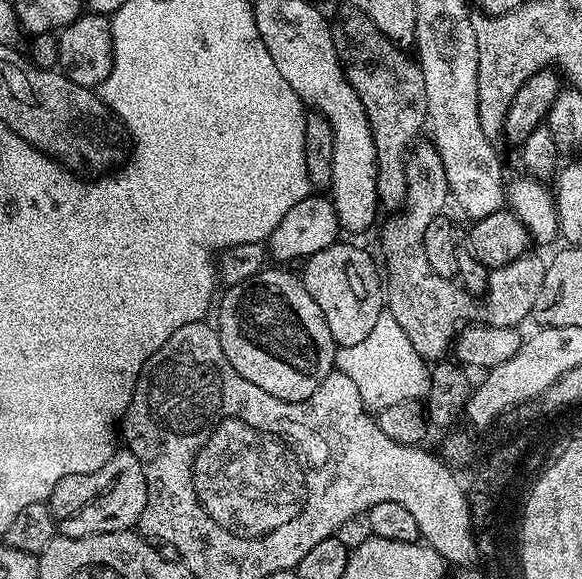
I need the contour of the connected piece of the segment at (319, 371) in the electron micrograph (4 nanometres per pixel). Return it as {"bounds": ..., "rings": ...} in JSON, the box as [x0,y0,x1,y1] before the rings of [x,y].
{"bounds":[216,268,335,402],"rings":[[[264,268],[256,276],[229,287],[222,303],[220,298],[216,321],[220,348],[224,356],[228,356],[228,364],[232,364],[232,368],[236,368],[244,380],[252,380],[256,388],[264,388],[268,396],[276,396],[285,402],[303,402],[312,396],[312,392],[316,392],[316,388],[320,388],[323,380],[335,369],[334,337],[332,332],[328,332],[324,312],[320,312],[316,300],[308,296],[301,277],[290,274],[285,268],[270,269]]]}

